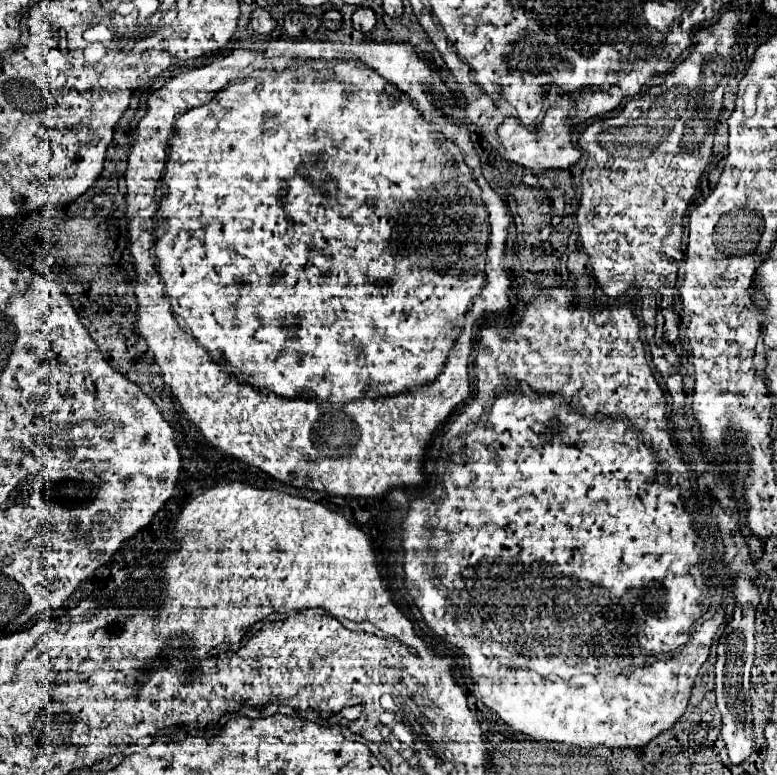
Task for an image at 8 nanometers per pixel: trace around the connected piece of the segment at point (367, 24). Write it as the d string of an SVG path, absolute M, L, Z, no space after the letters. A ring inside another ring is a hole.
M368 7L356 9L356 13L352 15L352 25L354 25L354 29L372 29L376 25L374 11Z

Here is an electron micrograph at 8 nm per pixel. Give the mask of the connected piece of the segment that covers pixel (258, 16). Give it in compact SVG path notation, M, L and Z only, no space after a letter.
M258 7L258 9L252 11L250 17L252 17L252 29L254 29L254 33L258 33L258 35L268 35L268 33L274 31L274 27L276 27L276 21L274 21L272 15L268 13L268 9Z

